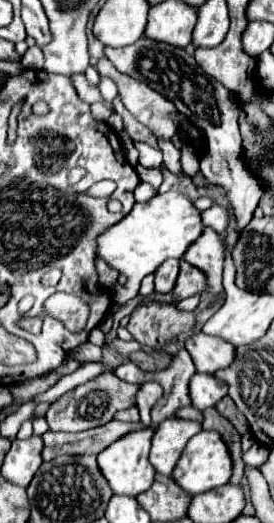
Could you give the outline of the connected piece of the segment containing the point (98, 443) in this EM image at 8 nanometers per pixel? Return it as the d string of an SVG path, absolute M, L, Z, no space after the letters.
M109 421L109 425L101 425L101 429L89 429L89 433L53 433L47 431L43 435L43 459L49 461L57 455L79 455L79 453L101 453L119 437L143 429L139 423L121 423Z

